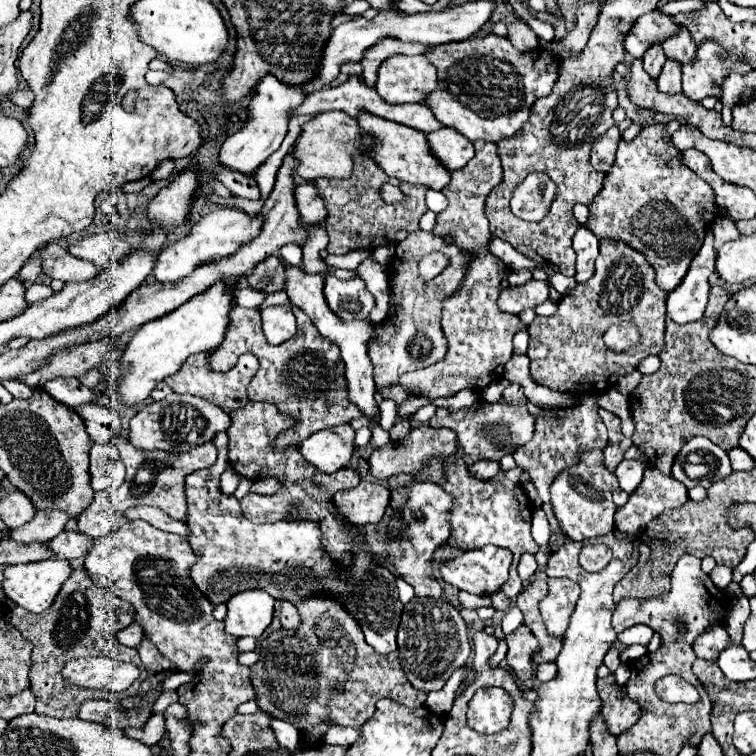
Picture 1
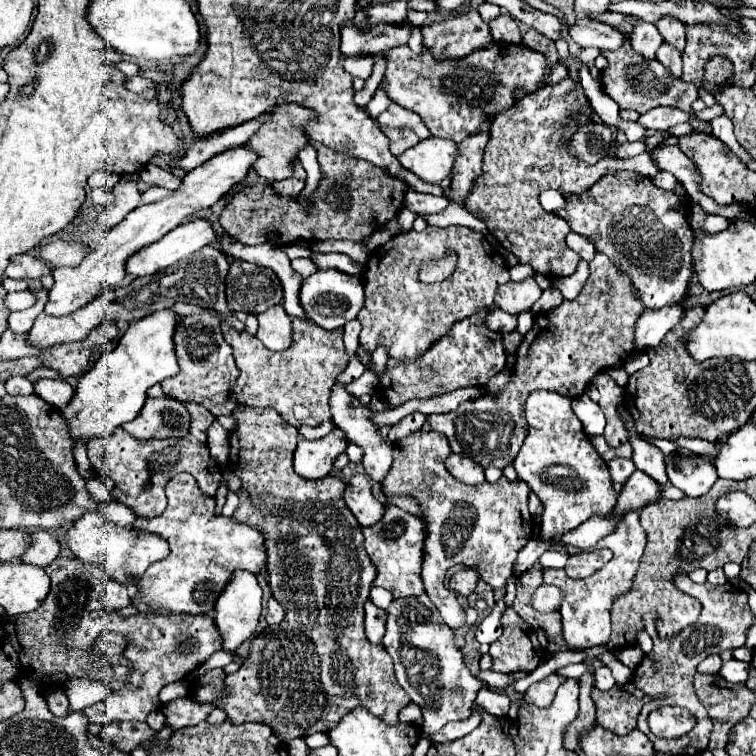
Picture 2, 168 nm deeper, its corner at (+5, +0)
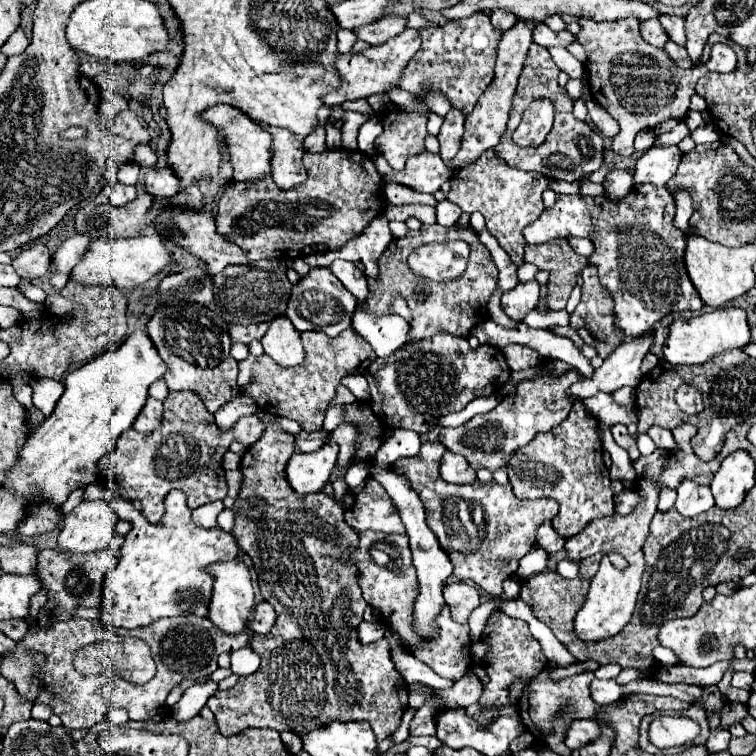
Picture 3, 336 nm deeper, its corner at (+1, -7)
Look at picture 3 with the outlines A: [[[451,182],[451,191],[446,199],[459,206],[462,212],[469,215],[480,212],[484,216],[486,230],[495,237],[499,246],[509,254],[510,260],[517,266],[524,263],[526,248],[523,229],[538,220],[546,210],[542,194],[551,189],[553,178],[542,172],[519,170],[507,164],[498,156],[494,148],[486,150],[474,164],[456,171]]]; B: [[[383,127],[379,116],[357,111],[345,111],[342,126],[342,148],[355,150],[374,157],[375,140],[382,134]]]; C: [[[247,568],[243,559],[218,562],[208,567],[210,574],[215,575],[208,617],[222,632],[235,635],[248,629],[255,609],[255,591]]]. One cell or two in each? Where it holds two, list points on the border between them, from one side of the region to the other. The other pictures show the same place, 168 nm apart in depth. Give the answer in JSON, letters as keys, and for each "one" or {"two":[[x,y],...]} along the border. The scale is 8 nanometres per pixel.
{"A":"one","B":{"two":[[371,114],[358,128],[358,148]]},"C":"one"}

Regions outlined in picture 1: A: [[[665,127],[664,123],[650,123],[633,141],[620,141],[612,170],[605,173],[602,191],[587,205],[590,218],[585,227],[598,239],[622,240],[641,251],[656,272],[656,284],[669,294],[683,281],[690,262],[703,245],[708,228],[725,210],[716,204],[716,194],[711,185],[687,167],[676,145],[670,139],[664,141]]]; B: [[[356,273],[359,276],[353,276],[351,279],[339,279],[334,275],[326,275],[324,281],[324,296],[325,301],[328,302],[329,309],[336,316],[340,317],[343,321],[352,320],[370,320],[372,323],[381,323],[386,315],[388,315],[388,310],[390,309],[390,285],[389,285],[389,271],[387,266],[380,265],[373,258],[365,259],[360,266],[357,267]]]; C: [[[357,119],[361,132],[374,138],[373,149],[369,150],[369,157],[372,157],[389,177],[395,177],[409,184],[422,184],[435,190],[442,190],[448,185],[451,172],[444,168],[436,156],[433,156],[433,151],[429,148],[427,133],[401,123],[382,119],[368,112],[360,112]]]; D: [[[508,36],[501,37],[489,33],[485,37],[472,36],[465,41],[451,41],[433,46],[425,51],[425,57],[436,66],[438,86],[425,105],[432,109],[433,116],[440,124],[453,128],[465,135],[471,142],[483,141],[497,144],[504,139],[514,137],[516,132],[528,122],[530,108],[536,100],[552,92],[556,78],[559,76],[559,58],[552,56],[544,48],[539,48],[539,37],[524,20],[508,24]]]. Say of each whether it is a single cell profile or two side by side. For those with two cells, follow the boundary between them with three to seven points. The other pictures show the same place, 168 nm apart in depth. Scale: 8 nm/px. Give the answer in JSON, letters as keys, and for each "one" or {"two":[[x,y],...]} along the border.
{"A":"one","B":{"two":[[360,277],[375,301],[374,309],[368,318]]},"C":"one","D":{"two":[[507,37],[509,42],[519,51],[525,52],[536,47],[538,48]]}}

